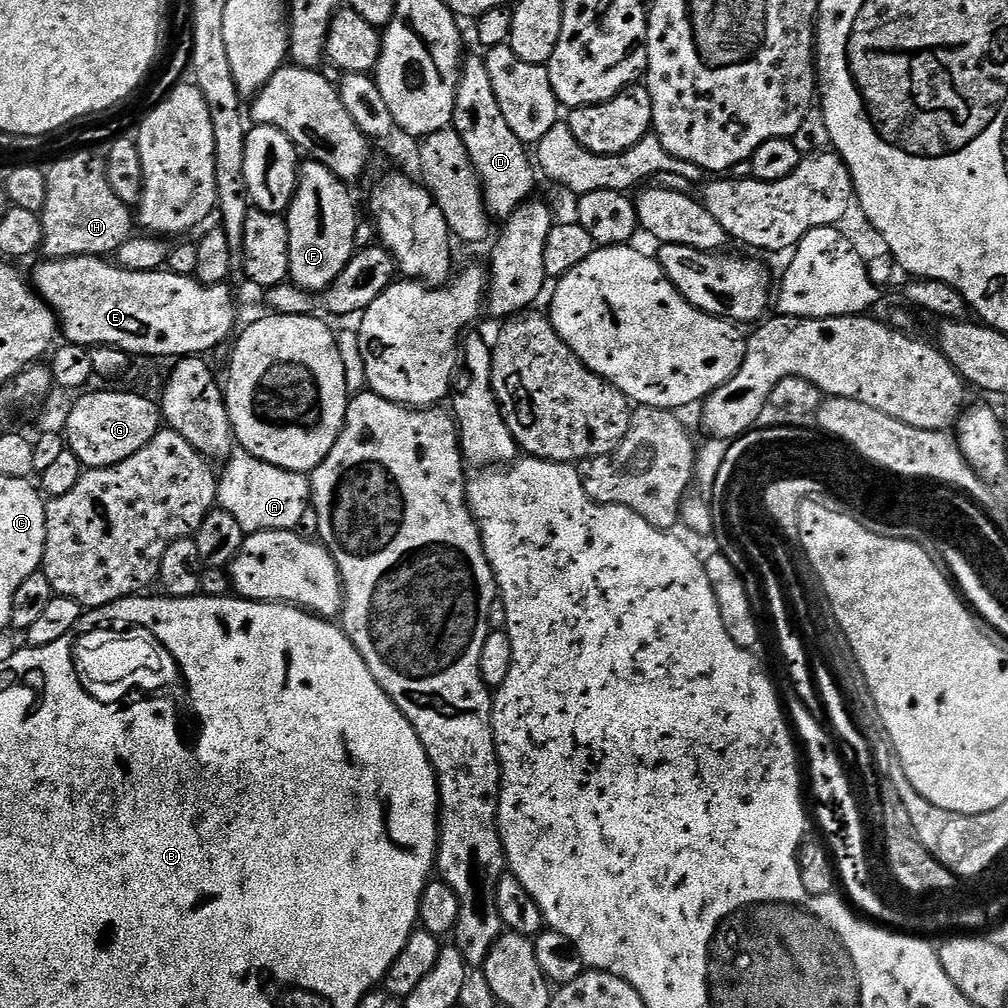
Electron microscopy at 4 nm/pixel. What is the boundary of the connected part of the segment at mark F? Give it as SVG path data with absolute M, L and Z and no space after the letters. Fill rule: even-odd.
M308 158L300 165L300 177L292 203L288 205L286 219L290 234L291 283L307 292L323 293L342 274L357 251L356 204L348 193L349 185L339 180L324 164Z

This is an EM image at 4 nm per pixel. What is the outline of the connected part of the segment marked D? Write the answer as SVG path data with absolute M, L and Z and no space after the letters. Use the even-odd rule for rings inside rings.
M483 55L471 56L463 61L460 70L452 124L470 154L470 162L484 189L485 208L493 217L507 218L533 195L538 172L529 149L506 126L502 110L498 110L498 98L494 98L494 86L490 86L490 72L486 70Z

